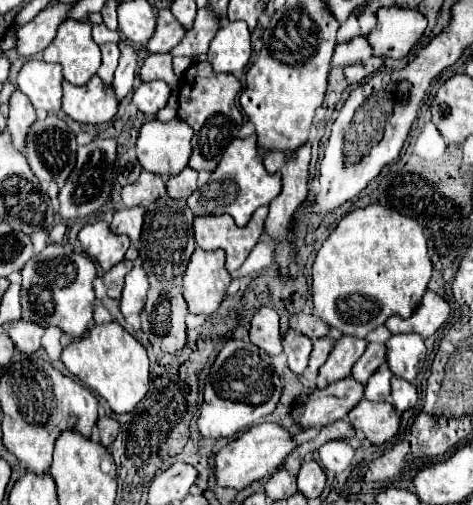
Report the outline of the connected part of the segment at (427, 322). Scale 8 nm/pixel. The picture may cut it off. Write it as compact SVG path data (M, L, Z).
M427 291L423 295L421 305L413 311L413 315L409 319L393 315L385 321L385 327L391 333L417 333L423 339L427 339L447 321L449 313L451 313L449 303L441 295Z

